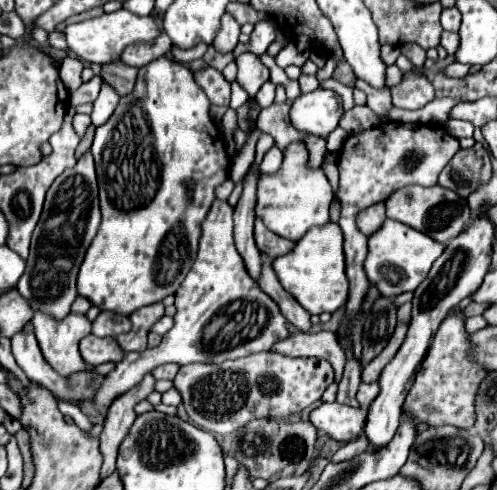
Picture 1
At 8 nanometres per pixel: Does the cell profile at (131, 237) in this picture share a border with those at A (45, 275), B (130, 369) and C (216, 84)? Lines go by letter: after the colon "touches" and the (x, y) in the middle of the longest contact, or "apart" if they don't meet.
A: touches (99, 222)
B: touches (200, 235)
C: touches (201, 89)

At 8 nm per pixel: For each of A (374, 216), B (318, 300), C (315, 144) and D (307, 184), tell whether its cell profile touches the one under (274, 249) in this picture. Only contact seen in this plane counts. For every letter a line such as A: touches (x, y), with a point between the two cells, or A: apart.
A: apart
B: touches (285, 253)
C: apart
D: touches (272, 231)

